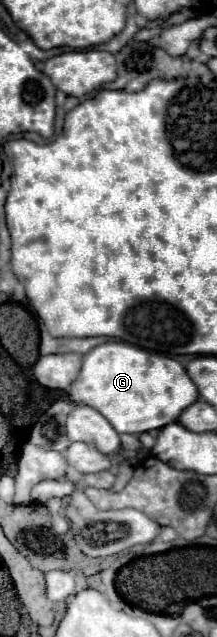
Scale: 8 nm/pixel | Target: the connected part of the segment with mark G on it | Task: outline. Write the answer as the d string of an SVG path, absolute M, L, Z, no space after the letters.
M109 337L105 339L109 341L103 341L103 345L97 345L95 349L83 355L83 365L81 365L79 377L71 383L69 397L75 405L89 405L99 413L103 413L103 417L107 417L107 421L113 425L117 433L141 435L145 431L161 429L163 425L177 421L179 413L197 399L197 389L193 381L187 377L185 367L173 357L151 353L119 339Z

